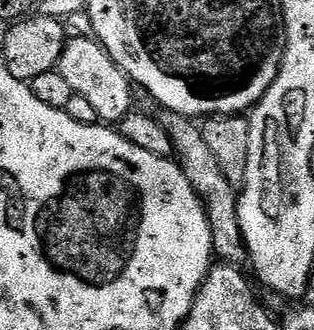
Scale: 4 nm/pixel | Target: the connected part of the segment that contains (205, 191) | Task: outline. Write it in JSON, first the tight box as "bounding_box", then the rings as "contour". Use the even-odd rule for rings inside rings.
{"bounding_box":[157,111,248,266],"contour":[[[162,111],[157,114],[160,127],[172,139],[174,148],[173,160],[182,168],[184,179],[192,183],[192,191],[202,201],[202,206],[208,219],[208,227],[212,231],[212,247],[214,257],[223,265],[245,266],[248,261],[246,244],[244,243],[244,231],[240,231],[240,215],[238,214],[239,190],[233,182],[227,180],[220,171],[220,163],[212,155],[212,150],[204,143],[201,124],[195,118],[182,117],[178,113]]]}

